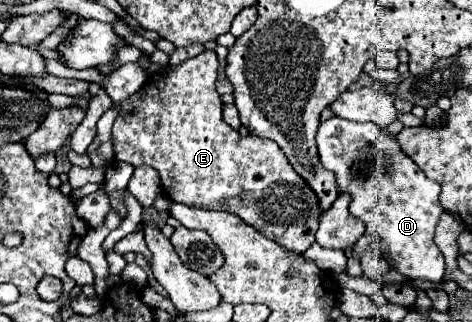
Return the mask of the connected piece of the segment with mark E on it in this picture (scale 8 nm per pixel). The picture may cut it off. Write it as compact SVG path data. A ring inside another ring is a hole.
M205 50L203 54L183 62L179 68L171 68L167 78L149 78L143 86L145 94L141 100L133 94L121 104L121 112L113 124L115 158L133 166L153 166L161 176L165 194L173 202L181 202L193 208L233 212L263 236L275 240L279 246L295 254L303 254L315 242L315 232L321 218L319 198L311 186L307 186L307 182L293 170L275 140L259 138L255 134L241 136L223 120L223 103L219 92L215 90L217 68L217 54ZM127 108L135 108L135 116L125 116Z

